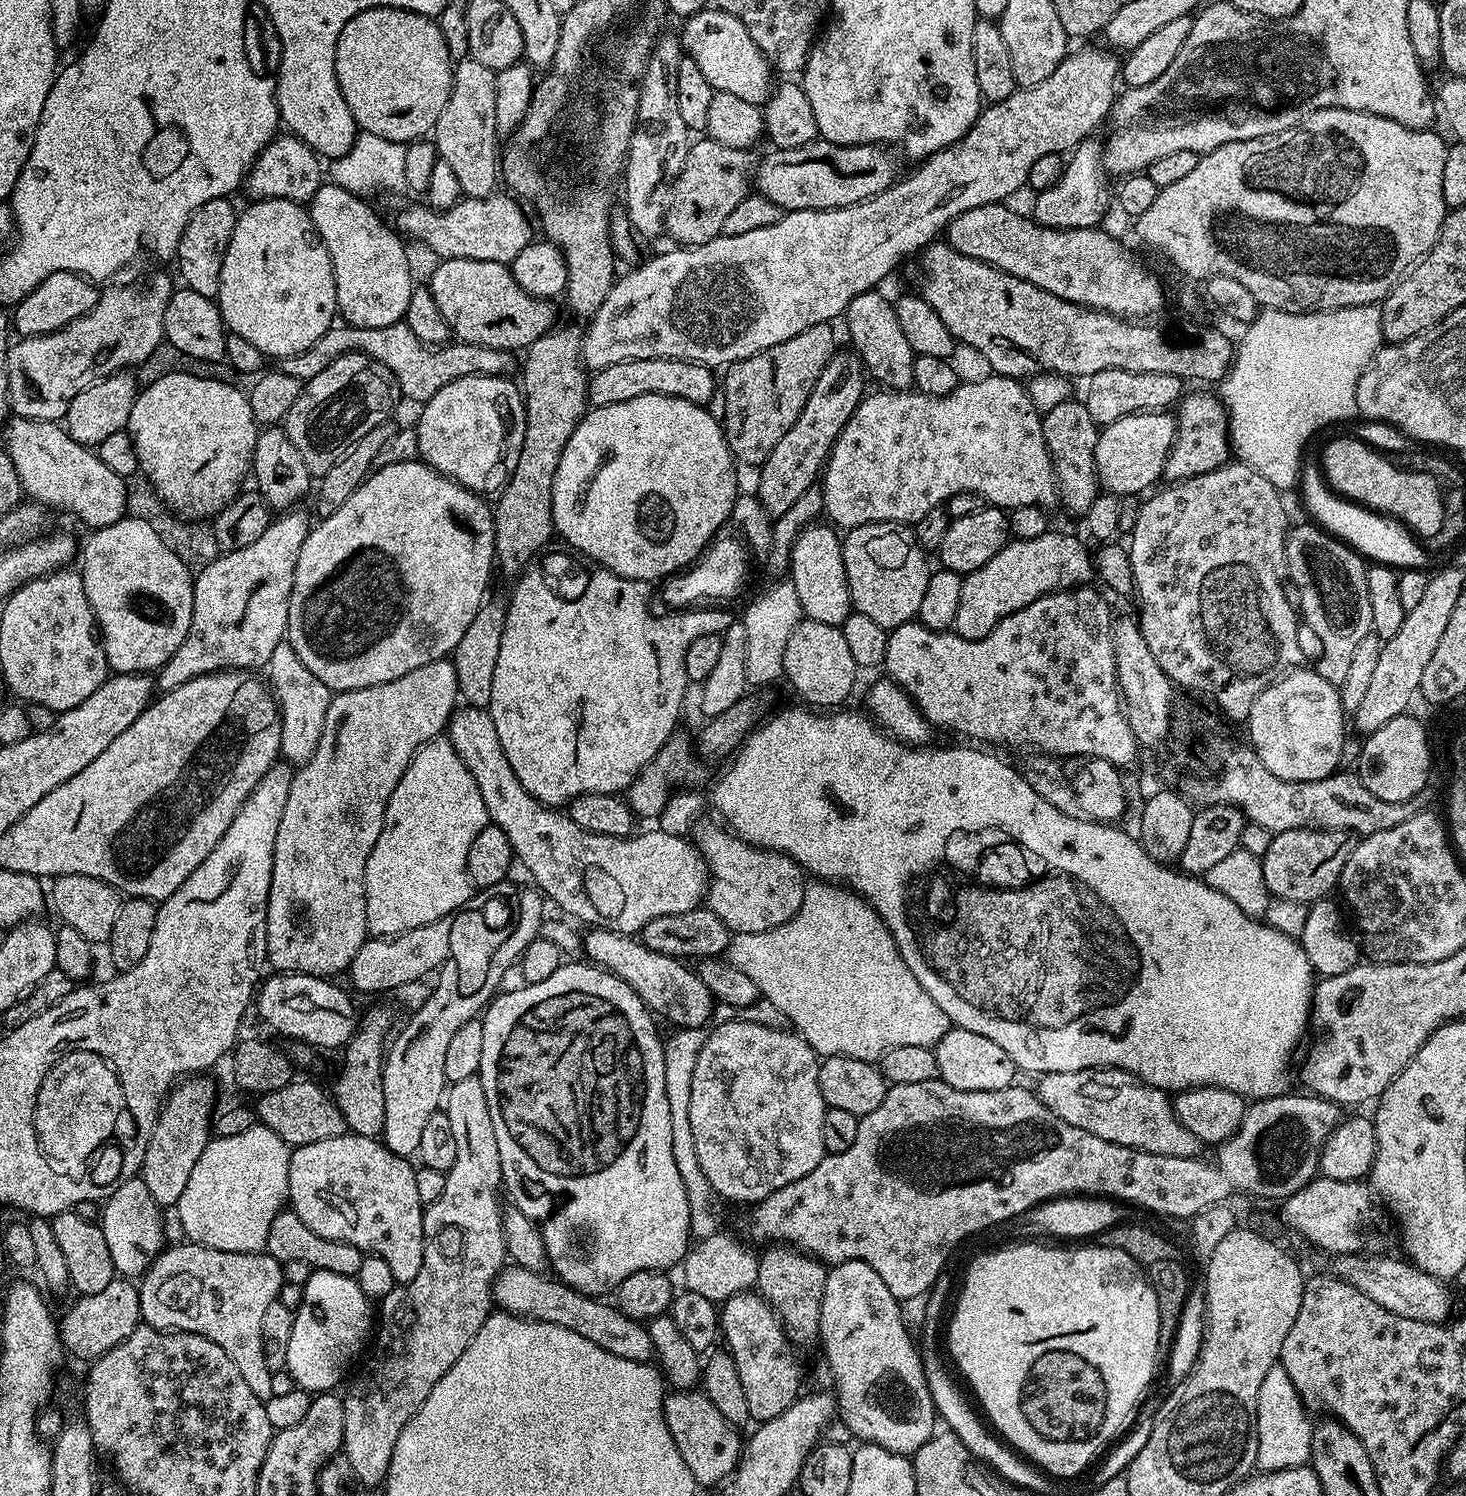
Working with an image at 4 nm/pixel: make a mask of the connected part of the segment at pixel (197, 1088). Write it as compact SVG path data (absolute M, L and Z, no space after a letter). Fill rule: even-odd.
M196 1074L173 1087L160 1110L160 1117L156 1119L149 1144L142 1148L144 1165L138 1170L138 1176L144 1180L154 1202L161 1209L171 1209L180 1201L182 1190L186 1190L186 1182L190 1179L190 1170L194 1170L194 1162L202 1158L202 1150L208 1145L214 1124L212 1103L216 1100L216 1084L208 1078L207 1075Z

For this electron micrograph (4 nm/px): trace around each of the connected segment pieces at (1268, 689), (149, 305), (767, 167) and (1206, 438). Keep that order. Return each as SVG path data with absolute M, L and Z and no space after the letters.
M1292 670L1277 684L1269 683L1254 698L1246 721L1250 746L1258 754L1262 766L1283 780L1314 782L1341 767L1340 755L1346 737L1346 713L1340 704L1337 685L1323 680L1315 670Z
M160 270L160 278L154 278L152 276L152 282L150 282L150 284L146 283L144 288L140 288L140 290L132 292L132 296L130 296L130 294L118 294L118 296L114 296L112 304L108 304L108 306L114 306L114 308L104 308L106 304L101 304L101 302L99 302L84 316L80 316L74 322L70 322L66 325L66 327L60 328L56 332L48 332L44 336L25 336L17 339L8 349L8 396L11 404L11 411L15 413L17 417L22 419L53 420L57 422L63 421L67 414L67 408L70 406L71 400L75 395L79 394L80 391L86 390L87 387L91 386L97 380L105 379L107 376L112 375L112 373L117 373L121 370L127 369L129 366L132 366L128 364L134 364L134 366L142 365L144 359L148 357L148 355L150 355L150 353L152 353L152 351L154 351L155 348L164 340L164 315L166 314L166 306L170 302L170 298L172 297L172 293L174 291L174 283L172 284L171 278L172 276L169 275L167 271Z
M817 138L799 148L785 148L774 152L773 156L759 161L754 173L754 184L759 195L770 197L779 208L788 212L845 208L851 204L861 204L863 200L882 194L898 180L896 156L892 153L895 151L883 144L832 144L829 140Z
M1192 392L1179 401L1176 418L1176 443L1164 467L1163 479L1168 482L1189 480L1198 474L1212 472L1230 460L1228 435L1228 411L1219 395L1208 392Z

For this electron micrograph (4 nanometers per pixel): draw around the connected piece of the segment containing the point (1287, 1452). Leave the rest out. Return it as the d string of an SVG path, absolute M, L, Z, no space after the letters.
M1282 1367L1270 1369L1266 1378L1262 1378L1262 1390L1258 1390L1258 1410L1256 1411L1256 1468L1261 1473L1281 1472L1287 1468L1303 1468L1312 1455L1313 1421L1300 1401L1290 1374Z

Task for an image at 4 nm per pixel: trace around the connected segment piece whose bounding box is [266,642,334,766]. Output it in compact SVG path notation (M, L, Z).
M286 642L274 646L274 654L270 654L266 665L267 672L276 703L280 705L280 721L284 730L280 743L283 759L289 765L303 766L308 763L314 750L318 750L318 742L326 726L326 714L330 710L334 693L306 667L306 662L302 662L302 658L298 658L294 646Z

